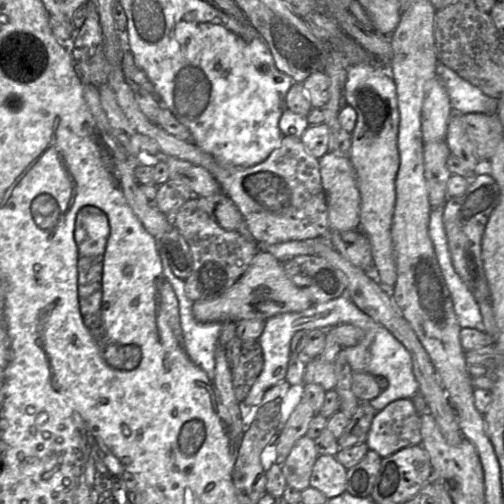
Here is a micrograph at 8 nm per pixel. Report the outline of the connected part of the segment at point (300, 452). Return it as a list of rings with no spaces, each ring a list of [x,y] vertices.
[[[308,435],[301,437],[281,465],[287,485],[300,492],[310,487],[312,469],[318,456],[314,440]]]

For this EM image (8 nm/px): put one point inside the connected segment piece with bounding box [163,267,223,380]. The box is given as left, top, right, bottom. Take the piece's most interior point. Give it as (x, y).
(200, 339)

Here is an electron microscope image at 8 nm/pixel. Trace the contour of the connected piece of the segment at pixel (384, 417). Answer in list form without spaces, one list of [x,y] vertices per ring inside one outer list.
[[[399,399],[377,411],[366,444],[382,458],[397,451],[421,445],[421,413],[412,399]]]

